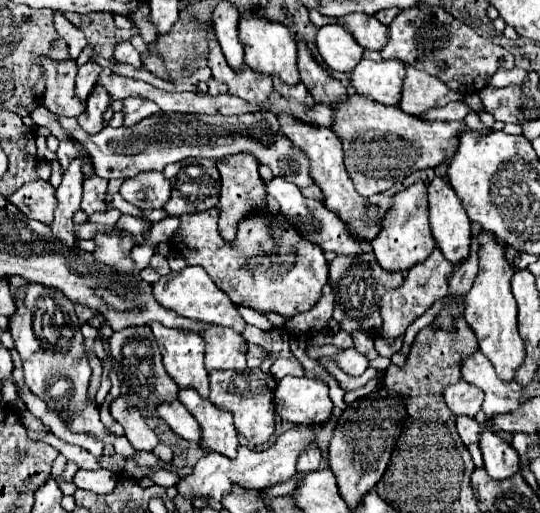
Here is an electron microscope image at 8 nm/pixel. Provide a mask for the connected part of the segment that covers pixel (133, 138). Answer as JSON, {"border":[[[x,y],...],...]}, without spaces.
{"border":[[[258,111],[258,115],[254,113],[244,113],[244,115],[230,115],[230,117],[222,117],[222,115],[186,115],[186,113],[156,113],[152,117],[146,117],[142,119],[142,123],[136,123],[134,127],[104,127],[100,133],[86,133],[78,119],[76,117],[64,117],[64,115],[56,115],[58,123],[62,125],[62,129],[70,135],[70,139],[74,143],[78,143],[80,147],[86,147],[88,155],[92,157],[92,165],[94,165],[94,173],[98,177],[104,177],[104,179],[128,179],[128,177],[134,177],[138,173],[144,173],[144,171],[162,171],[166,165],[170,163],[178,163],[182,159],[188,159],[188,157],[210,157],[210,159],[224,159],[224,157],[230,157],[230,155],[236,155],[236,153],[248,153],[252,155],[258,163],[266,165],[272,169],[272,173],[276,177],[282,175],[282,179],[298,185],[298,187],[308,187],[312,183],[310,175],[308,175],[308,169],[310,169],[310,163],[308,159],[304,159],[304,153],[298,151],[298,147],[294,147],[286,135],[282,133],[280,125],[278,125],[278,119],[272,111]]]}

